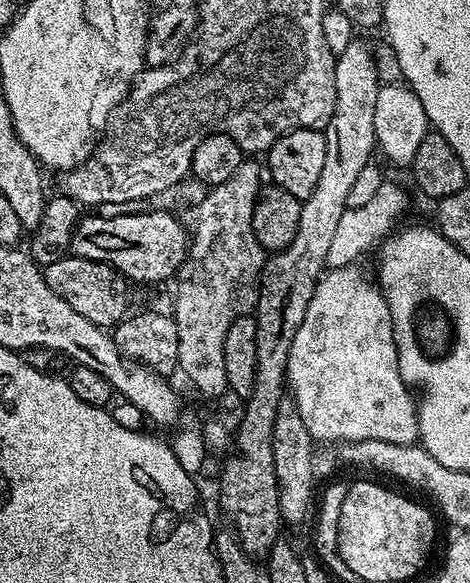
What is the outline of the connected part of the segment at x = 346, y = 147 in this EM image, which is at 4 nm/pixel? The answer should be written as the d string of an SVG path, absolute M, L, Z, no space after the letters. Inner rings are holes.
M360 39L351 40L349 47L336 56L335 74L335 110L329 119L325 130L327 150L325 163L317 178L317 187L308 197L302 198L300 218L297 222L296 235L293 241L279 252L272 252L264 260L263 271L259 275L257 296L253 316L257 323L257 379L253 379L253 391L246 398L243 409L243 418L239 421L239 430L233 433L233 449L235 445L236 457L231 457L223 465L223 474L219 477L219 505L223 513L232 521L235 533L240 544L247 554L266 555L270 553L275 540L280 538L279 525L279 484L275 478L275 464L273 463L273 419L277 419L277 407L285 396L287 385L287 364L289 351L293 347L293 335L297 335L297 327L301 327L301 319L305 319L305 311L309 307L309 299L313 299L315 284L319 282L328 268L327 256L332 246L333 235L336 234L337 223L347 209L349 190L357 179L358 173L365 171L365 167L372 164L376 156L375 132L373 118L377 112L377 95L379 94L380 79L377 63L372 46L366 45Z

